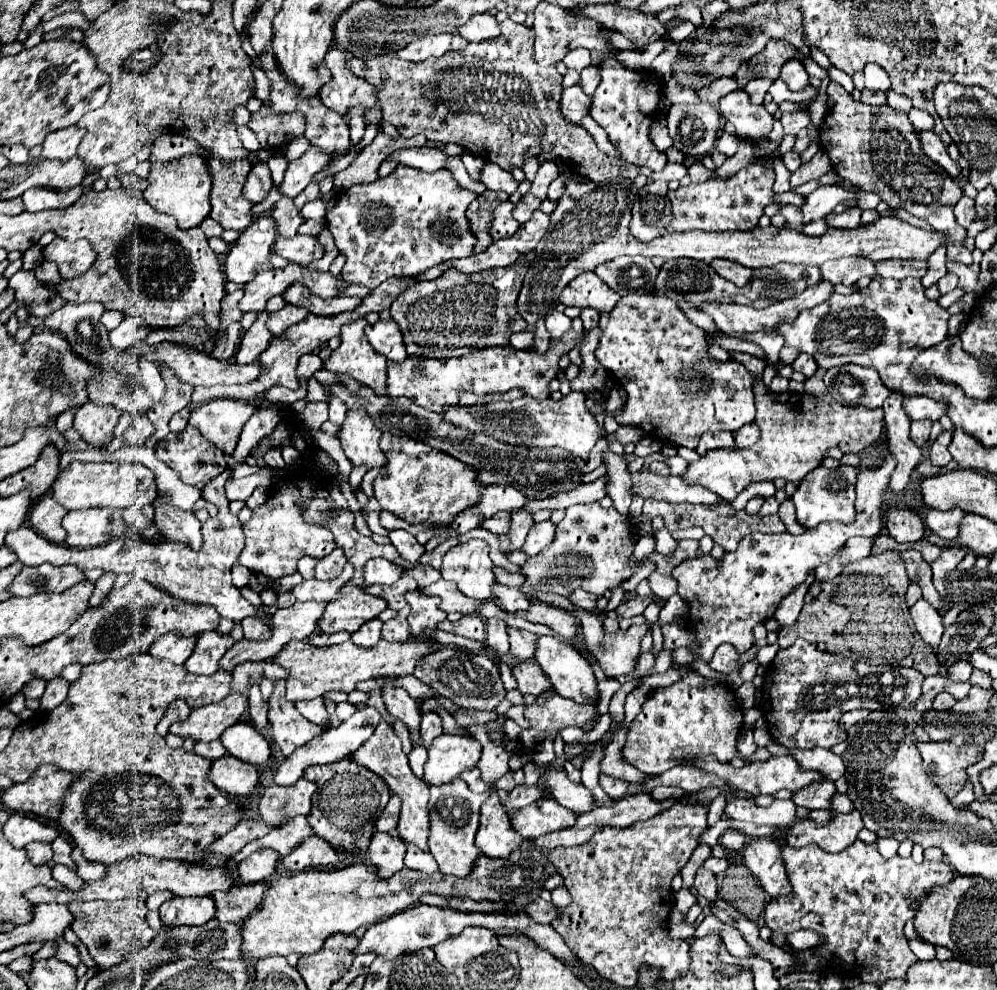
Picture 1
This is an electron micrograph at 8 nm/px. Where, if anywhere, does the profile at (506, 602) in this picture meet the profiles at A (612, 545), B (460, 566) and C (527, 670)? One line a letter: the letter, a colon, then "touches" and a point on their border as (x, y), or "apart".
A: touches (525, 595)
B: touches (492, 590)
C: apart

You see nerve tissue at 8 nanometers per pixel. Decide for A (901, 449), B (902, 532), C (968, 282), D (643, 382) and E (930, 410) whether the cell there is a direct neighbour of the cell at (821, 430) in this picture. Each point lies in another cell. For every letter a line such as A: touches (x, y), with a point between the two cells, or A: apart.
A: touches (883, 421)
B: apart
C: apart
D: touches (753, 398)
E: apart

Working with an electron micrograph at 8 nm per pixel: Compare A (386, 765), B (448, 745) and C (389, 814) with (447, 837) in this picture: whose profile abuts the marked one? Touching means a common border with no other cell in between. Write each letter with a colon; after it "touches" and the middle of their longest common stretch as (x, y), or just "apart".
A: touches (429, 818)
B: touches (444, 783)
C: apart

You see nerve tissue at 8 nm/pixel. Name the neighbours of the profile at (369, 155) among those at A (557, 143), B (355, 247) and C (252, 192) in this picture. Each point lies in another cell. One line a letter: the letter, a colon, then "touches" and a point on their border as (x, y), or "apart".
A: touches (414, 135)
B: touches (357, 184)
C: apart

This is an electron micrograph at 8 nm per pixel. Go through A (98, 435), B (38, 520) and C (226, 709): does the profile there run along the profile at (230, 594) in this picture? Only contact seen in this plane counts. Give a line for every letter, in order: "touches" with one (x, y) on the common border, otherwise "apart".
A: apart
B: touches (44, 536)
C: apart

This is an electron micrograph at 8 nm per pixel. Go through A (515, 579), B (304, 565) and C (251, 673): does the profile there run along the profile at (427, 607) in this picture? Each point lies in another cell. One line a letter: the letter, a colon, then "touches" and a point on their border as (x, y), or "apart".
A: apart
B: apart
C: touches (419, 639)

